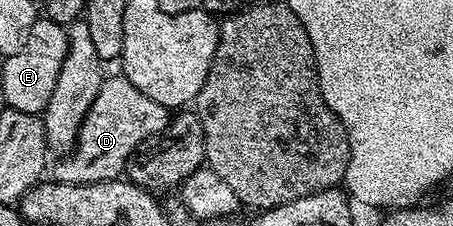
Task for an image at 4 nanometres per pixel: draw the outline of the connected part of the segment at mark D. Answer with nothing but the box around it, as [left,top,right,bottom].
[51,77,169,184]

